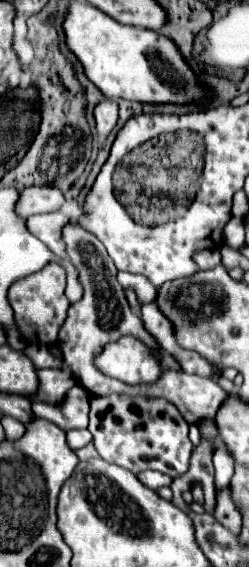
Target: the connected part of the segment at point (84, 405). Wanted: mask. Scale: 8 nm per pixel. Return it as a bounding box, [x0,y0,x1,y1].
[34,386,90,430]

